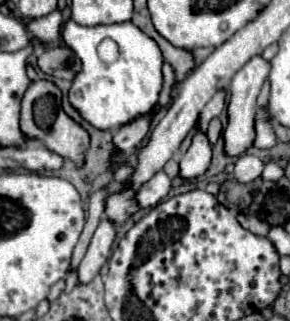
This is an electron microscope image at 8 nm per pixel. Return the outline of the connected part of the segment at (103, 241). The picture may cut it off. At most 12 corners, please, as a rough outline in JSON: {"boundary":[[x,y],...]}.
{"boundary":[[103,217],[77,271],[81,285],[107,263],[115,227]]}

